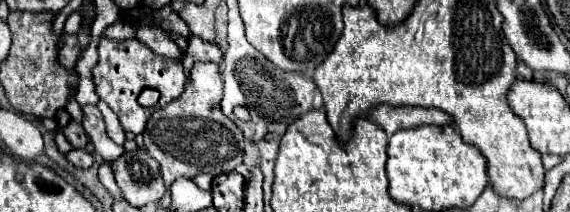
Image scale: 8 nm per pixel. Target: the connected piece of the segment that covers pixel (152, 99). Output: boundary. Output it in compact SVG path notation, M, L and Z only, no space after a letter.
M153 88L144 89L138 96L138 103L143 107L153 107L160 98L160 93Z

